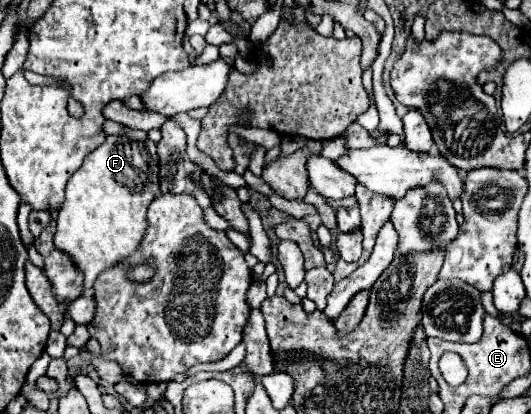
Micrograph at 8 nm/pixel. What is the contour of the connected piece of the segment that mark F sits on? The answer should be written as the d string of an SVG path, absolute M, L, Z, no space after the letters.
M126 128L118 136L106 136L104 144L98 146L84 160L82 168L72 174L66 184L66 198L58 214L58 228L54 244L72 256L74 264L84 272L84 288L92 288L96 276L106 268L118 264L130 252L134 252L146 230L146 208L158 194L158 154L156 144L148 140L144 130Z

